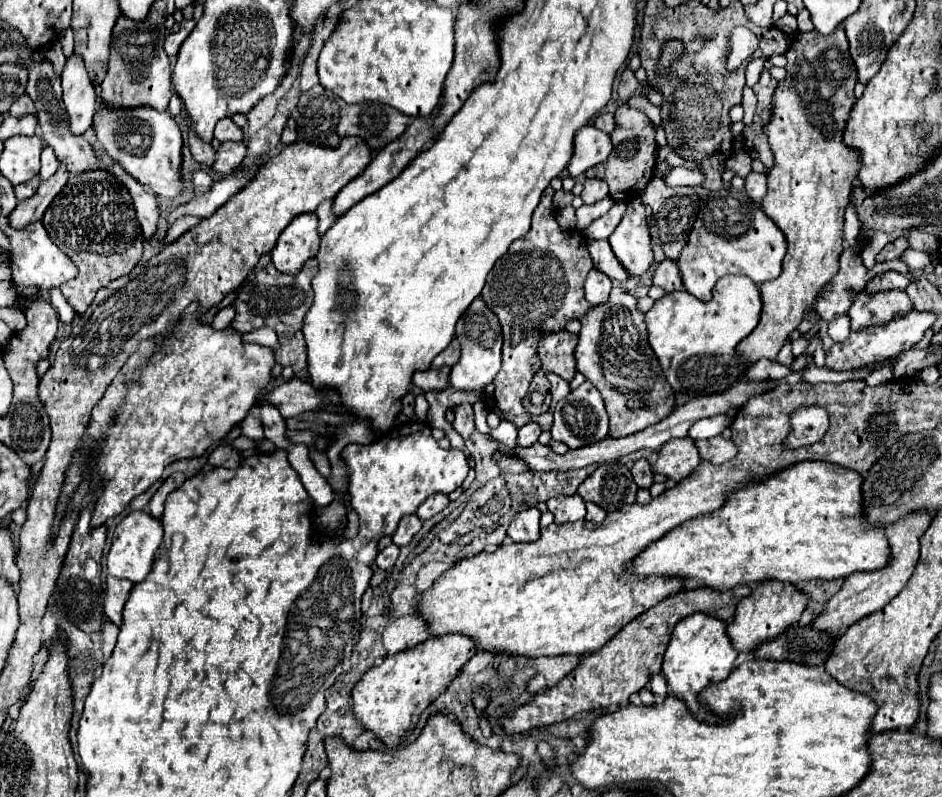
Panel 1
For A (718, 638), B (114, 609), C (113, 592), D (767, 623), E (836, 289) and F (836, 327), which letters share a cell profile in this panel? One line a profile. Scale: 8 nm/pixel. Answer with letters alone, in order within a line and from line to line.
A
B C
D
E
F

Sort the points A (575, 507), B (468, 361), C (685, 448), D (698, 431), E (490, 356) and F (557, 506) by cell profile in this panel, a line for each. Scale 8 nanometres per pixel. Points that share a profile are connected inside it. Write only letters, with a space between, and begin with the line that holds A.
A F
B E
C
D

